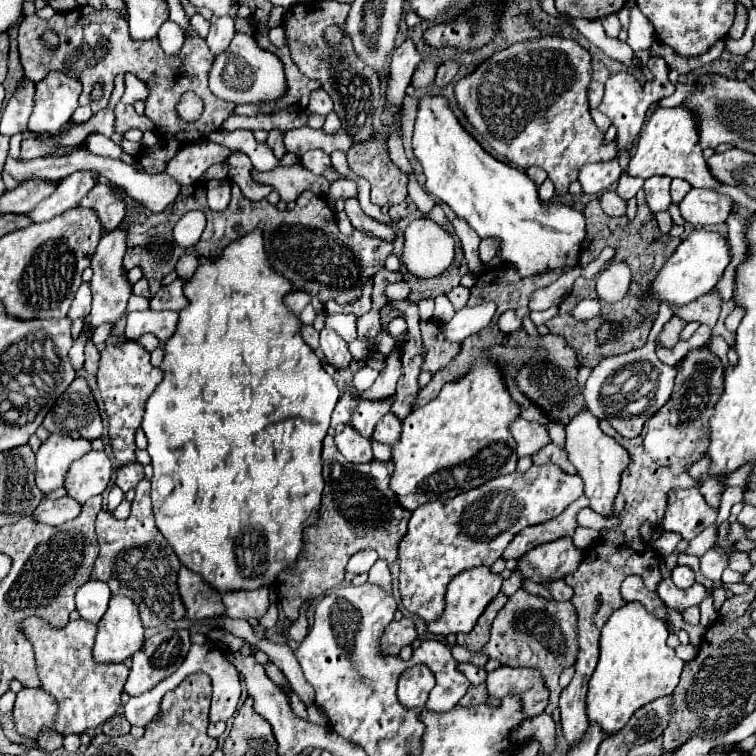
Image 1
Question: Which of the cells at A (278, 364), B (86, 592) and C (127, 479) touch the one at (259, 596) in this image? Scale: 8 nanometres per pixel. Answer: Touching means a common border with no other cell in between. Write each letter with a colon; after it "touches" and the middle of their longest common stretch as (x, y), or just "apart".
A: touches (246, 590)
B: apart
C: apart

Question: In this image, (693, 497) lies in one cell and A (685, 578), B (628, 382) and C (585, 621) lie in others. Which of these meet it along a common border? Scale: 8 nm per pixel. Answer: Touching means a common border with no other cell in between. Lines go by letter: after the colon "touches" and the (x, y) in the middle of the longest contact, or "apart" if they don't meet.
A: apart
B: apart
C: touches (686, 488)

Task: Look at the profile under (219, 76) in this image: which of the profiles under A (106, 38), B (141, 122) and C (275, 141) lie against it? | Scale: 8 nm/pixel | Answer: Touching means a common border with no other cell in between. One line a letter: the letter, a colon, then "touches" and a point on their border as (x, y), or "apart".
A: touches (211, 91)
B: apart
C: apart

